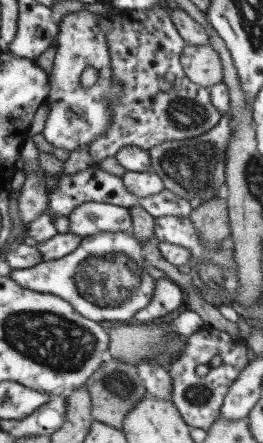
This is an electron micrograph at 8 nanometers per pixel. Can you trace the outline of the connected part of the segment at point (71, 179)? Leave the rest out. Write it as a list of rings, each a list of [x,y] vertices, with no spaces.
[[[95,163],[79,173],[63,173],[61,177],[57,177],[51,187],[47,189],[47,209],[29,223],[27,227],[27,235],[33,237],[37,243],[45,243],[49,241],[51,237],[57,235],[55,227],[53,227],[53,221],[55,221],[55,215],[63,215],[63,217],[69,217],[71,211],[75,211],[75,207],[83,205],[83,203],[103,203],[103,205],[115,205],[115,207],[123,207],[123,209],[131,209],[131,207],[143,207],[153,219],[159,219],[159,217],[177,217],[177,219],[187,219],[191,215],[191,205],[189,201],[173,195],[171,191],[163,189],[161,193],[157,195],[151,195],[147,199],[137,199],[133,195],[129,195],[125,189],[123,189],[123,181],[111,173],[105,173],[101,171],[101,167]]]

